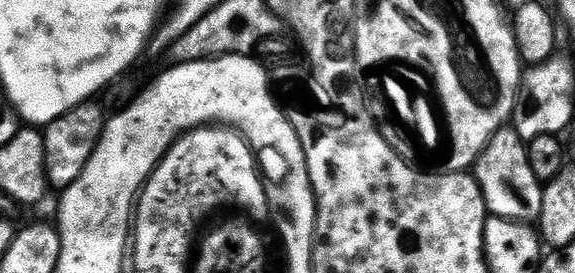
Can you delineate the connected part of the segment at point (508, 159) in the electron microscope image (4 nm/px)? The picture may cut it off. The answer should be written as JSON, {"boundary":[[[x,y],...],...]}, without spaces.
{"boundary":[[[505,127],[494,136],[475,165],[475,179],[481,188],[486,209],[498,220],[514,220],[533,226],[540,221],[543,210],[543,184],[531,170],[526,141],[512,127]]]}

